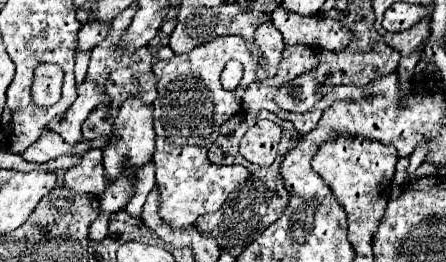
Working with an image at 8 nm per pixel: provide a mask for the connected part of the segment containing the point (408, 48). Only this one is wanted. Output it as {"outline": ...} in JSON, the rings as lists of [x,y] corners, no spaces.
{"outline":[[[377,16],[377,30],[381,32],[381,36],[385,36],[385,42],[391,48],[395,48],[401,56],[409,56],[409,54],[417,52],[423,46],[425,38],[429,36],[429,20],[423,20],[423,24],[415,24],[407,32],[387,32],[381,26],[381,18],[383,16]]]}

